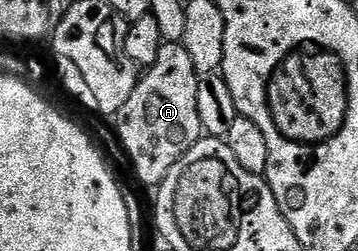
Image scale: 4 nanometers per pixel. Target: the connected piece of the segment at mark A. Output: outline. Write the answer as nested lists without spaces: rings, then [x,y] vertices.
[[[163,43],[156,63],[152,63],[139,76],[138,85],[132,91],[132,99],[116,115],[118,137],[134,164],[134,173],[142,185],[157,187],[180,163],[180,159],[204,136],[200,107],[196,103],[199,73],[192,67],[192,55],[188,55],[181,43]]]

